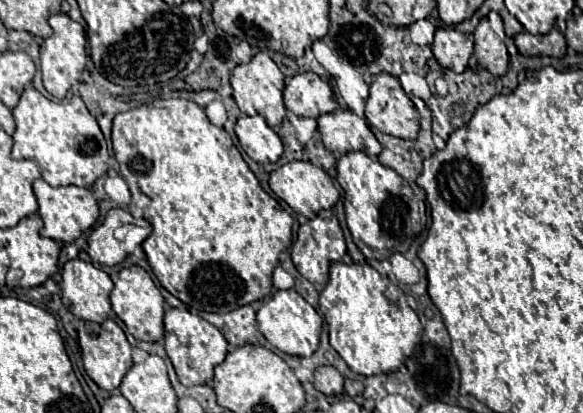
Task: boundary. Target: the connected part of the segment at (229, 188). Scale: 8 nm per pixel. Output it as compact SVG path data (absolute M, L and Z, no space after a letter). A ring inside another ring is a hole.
M170 98L170 100L154 100L152 104L140 106L130 112L116 114L114 118L114 128L112 128L112 146L114 146L114 156L120 164L120 176L124 176L130 192L132 192L132 202L128 206L130 214L134 218L144 218L152 224L152 234L144 240L142 248L146 254L148 264L152 266L152 272L156 274L158 282L178 300L182 300L188 308L198 310L198 312L228 312L236 310L240 306L252 304L256 300L262 300L270 290L272 290L272 270L278 266L278 256L284 248L290 246L292 240L292 216L270 196L262 190L260 182L256 180L254 172L248 168L244 162L242 154L234 146L232 138L224 128L214 126L204 110L196 106L196 102L184 100L184 98Z

